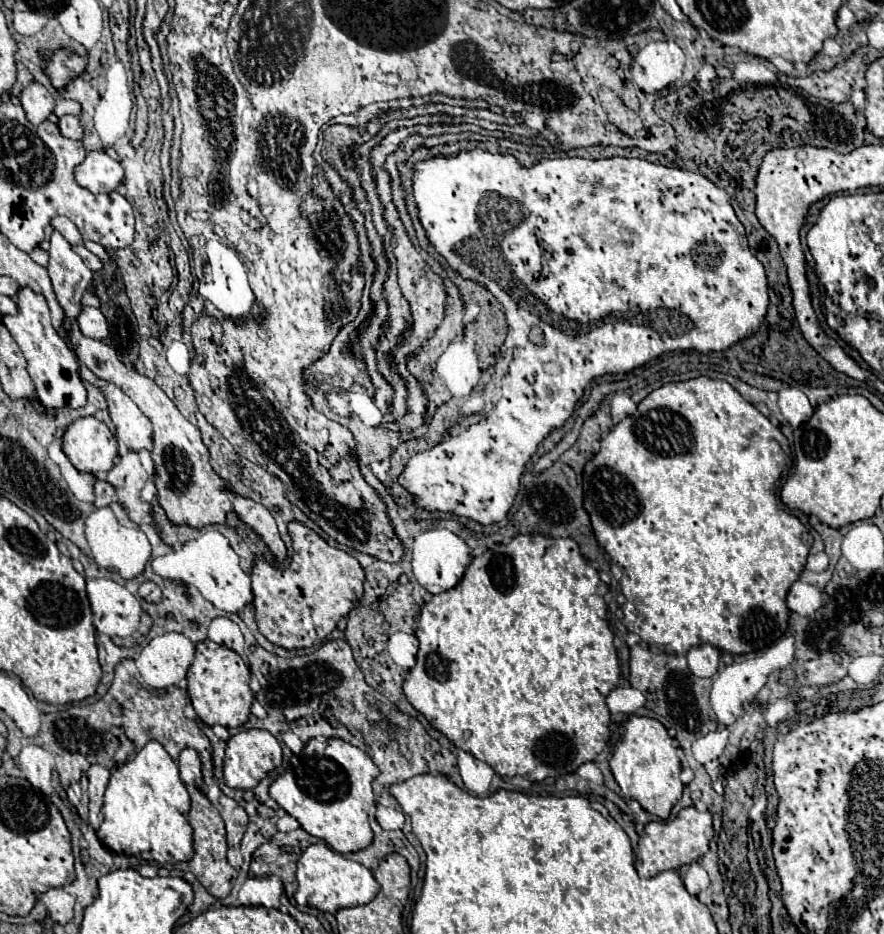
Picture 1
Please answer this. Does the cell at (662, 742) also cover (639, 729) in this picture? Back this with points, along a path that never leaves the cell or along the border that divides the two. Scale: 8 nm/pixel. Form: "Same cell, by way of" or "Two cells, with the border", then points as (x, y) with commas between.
Same cell, by way of (644, 722), (639, 727)

